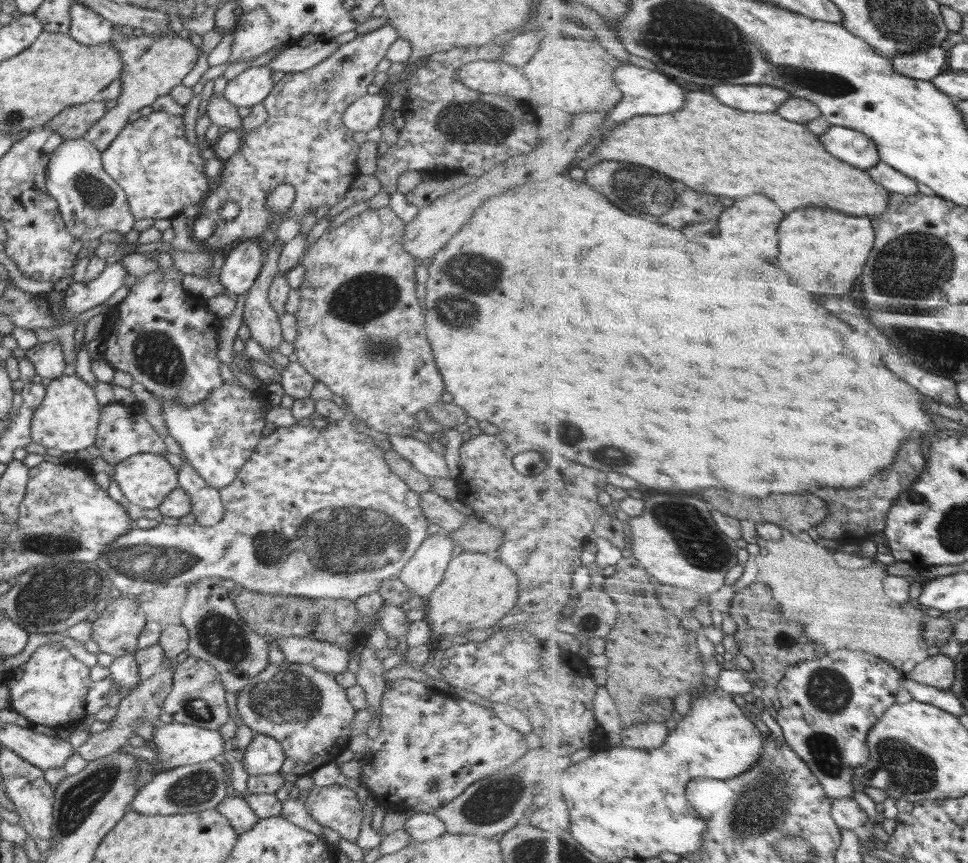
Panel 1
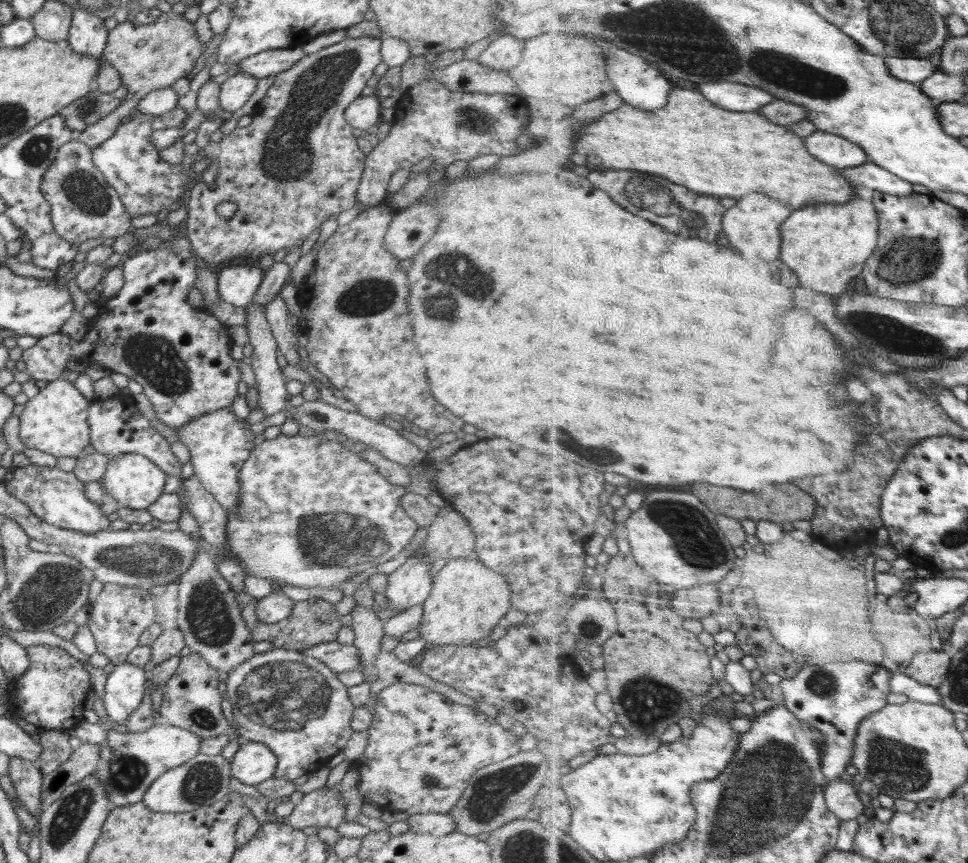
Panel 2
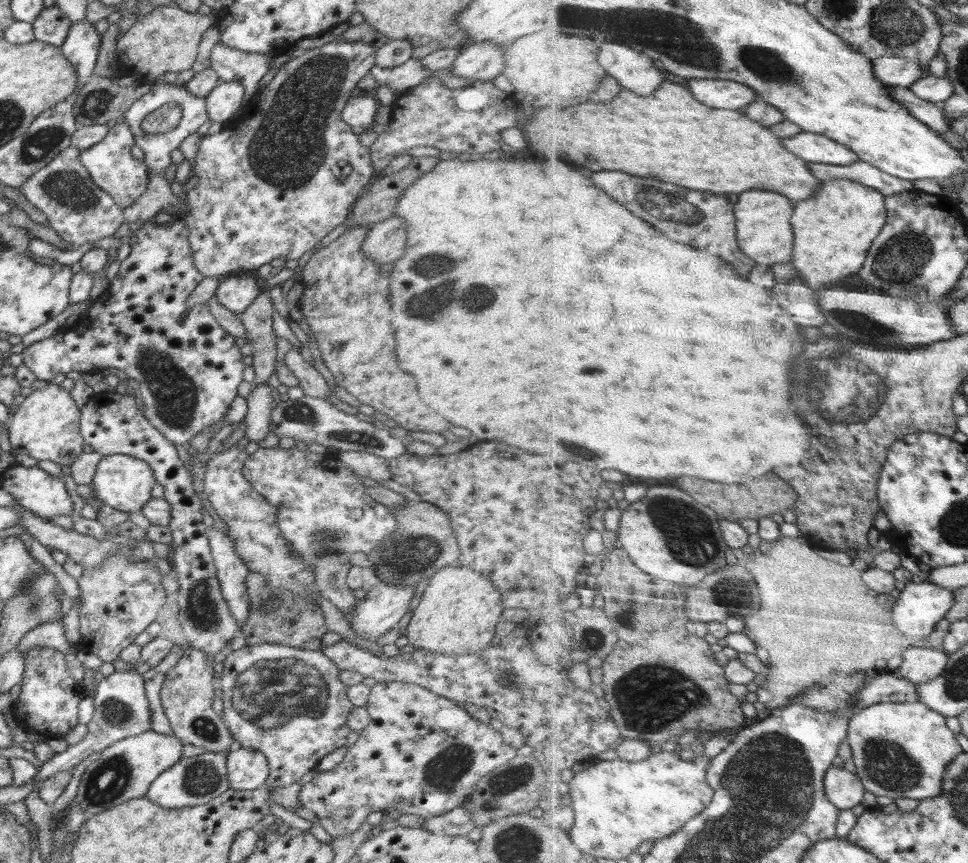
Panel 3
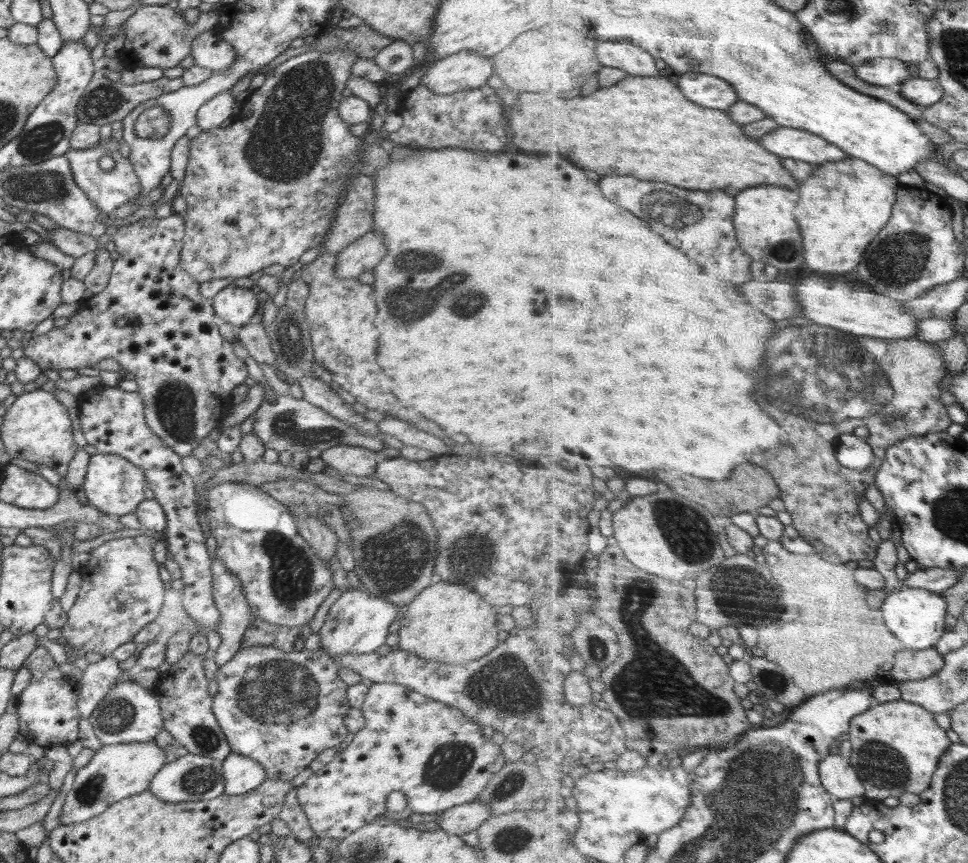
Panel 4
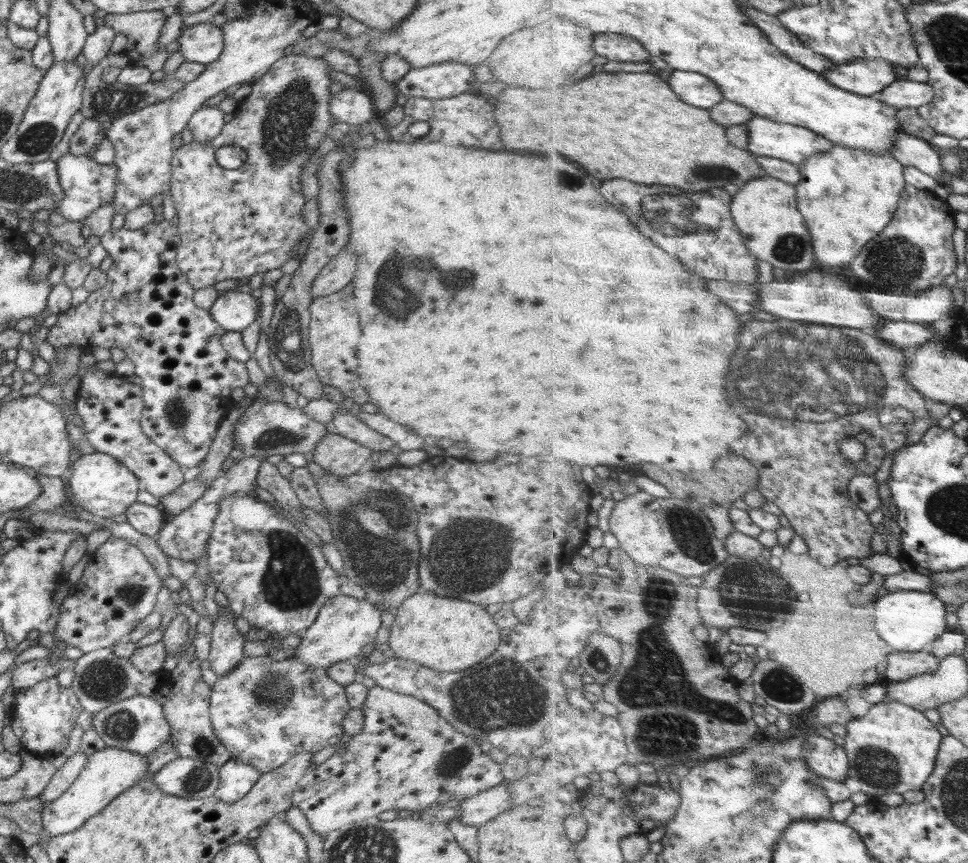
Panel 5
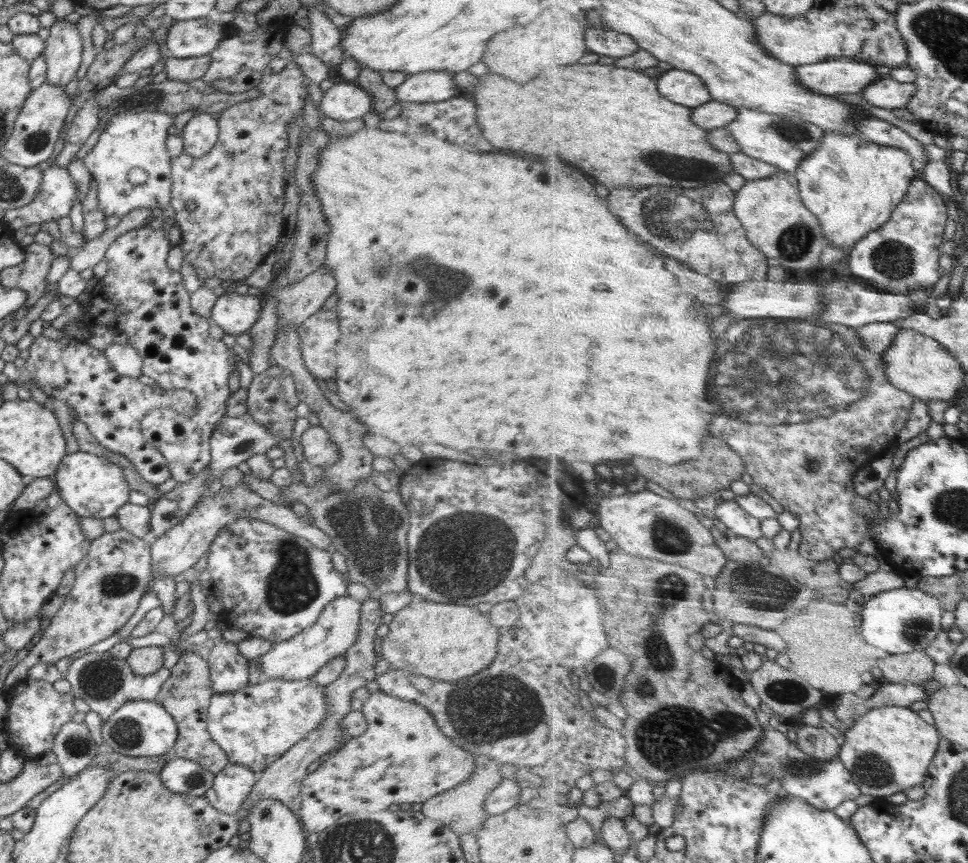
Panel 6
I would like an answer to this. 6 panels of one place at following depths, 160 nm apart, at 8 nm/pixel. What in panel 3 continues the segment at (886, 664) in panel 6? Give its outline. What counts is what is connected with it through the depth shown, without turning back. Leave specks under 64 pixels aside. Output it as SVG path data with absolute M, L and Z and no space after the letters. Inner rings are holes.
M928 645L910 647L897 673L917 683L927 683L941 676L949 665L949 654Z

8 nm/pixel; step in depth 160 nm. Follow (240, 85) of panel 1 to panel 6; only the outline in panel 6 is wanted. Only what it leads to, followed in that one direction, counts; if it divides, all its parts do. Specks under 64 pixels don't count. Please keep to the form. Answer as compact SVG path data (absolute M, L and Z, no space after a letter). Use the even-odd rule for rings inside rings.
M197 113L182 129L183 154L200 158L214 148L219 137L217 119L212 113Z

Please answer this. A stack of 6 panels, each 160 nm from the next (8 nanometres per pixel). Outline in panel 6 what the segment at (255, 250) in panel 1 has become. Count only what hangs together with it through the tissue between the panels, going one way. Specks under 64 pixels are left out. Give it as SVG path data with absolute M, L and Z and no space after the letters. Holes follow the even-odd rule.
M233 293L216 300L210 318L225 334L238 336L246 333L258 321L262 310L257 296Z

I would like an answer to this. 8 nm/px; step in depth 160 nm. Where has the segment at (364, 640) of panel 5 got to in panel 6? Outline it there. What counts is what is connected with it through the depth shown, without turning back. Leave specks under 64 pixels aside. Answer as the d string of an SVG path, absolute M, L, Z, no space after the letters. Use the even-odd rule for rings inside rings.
M346 594L330 601L318 620L288 640L276 643L268 652L256 657L258 670L265 678L304 680L313 677L329 660L342 655L358 638L361 602Z

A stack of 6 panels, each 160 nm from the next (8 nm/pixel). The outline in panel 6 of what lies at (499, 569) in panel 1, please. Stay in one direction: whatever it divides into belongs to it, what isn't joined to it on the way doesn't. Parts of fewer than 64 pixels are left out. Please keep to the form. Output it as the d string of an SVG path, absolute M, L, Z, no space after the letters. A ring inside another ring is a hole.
M415 597L390 622L389 633L382 638L383 658L396 670L413 669L416 674L444 682L464 680L494 662L499 651L499 635L498 628L489 621L488 616L475 607L454 603L440 604Z

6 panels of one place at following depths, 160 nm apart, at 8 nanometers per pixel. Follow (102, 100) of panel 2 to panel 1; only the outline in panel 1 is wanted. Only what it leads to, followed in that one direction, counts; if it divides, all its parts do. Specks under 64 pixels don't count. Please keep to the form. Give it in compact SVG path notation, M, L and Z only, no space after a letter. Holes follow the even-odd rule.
M90 101L84 104L72 105L61 110L52 120L41 128L49 128L61 134L63 140L77 139L104 116L105 101Z

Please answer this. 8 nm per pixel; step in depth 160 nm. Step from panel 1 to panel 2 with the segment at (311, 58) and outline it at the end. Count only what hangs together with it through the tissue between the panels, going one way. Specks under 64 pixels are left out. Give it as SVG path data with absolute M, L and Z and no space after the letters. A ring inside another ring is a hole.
M301 46L278 49L269 48L238 62L239 72L246 72L258 80L265 79L277 75L283 70L288 70L304 55L306 54Z

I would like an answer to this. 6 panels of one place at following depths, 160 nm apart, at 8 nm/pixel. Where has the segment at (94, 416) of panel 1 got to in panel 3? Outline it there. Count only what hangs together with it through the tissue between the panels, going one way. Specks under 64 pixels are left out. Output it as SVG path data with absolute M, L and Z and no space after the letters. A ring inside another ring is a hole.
M49 382L47 387L34 389L25 397L10 418L11 446L40 462L52 460L61 466L71 466L79 454L83 453L82 446L85 444L80 433L81 416L80 407L70 392Z

